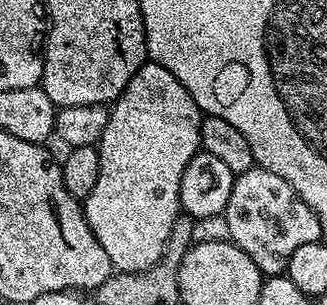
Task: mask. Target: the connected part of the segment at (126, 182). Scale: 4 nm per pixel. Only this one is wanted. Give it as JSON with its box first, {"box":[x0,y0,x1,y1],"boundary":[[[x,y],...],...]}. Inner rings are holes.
{"box":[81,60,203,273],"boundary":[[[148,60],[136,71],[133,75],[133,79],[129,79],[125,91],[121,91],[121,95],[110,106],[109,123],[105,127],[105,131],[101,135],[97,146],[99,158],[101,159],[101,172],[97,174],[97,184],[93,186],[93,191],[89,191],[89,195],[81,204],[85,219],[89,223],[89,231],[93,231],[97,243],[101,243],[101,247],[105,247],[105,255],[109,255],[112,266],[114,266],[118,272],[140,273],[149,267],[153,267],[163,258],[163,253],[167,250],[167,240],[171,234],[173,223],[181,216],[179,207],[181,175],[185,175],[185,167],[194,159],[195,154],[200,152],[201,149],[199,144],[199,128],[202,122],[203,117],[201,116],[201,110],[197,107],[193,95],[189,95],[189,91],[185,91],[185,87],[181,87],[181,83],[177,83],[177,79],[173,75],[169,75],[169,71],[165,71],[165,67],[161,67],[153,60]]]}

